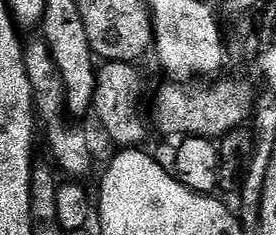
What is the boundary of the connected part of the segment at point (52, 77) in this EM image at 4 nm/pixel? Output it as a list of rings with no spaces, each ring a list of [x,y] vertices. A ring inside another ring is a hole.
[[[45,41],[37,42],[25,44],[26,72],[28,73],[28,81],[34,90],[34,106],[37,114],[40,116],[41,122],[42,119],[46,122],[46,135],[50,138],[50,151],[54,154],[55,159],[53,159],[53,162],[63,176],[86,177],[82,175],[88,174],[94,167],[94,155],[90,152],[90,143],[86,140],[86,135],[80,128],[66,123],[67,109],[64,81],[60,77],[49,44]]]

